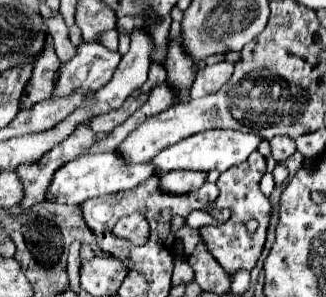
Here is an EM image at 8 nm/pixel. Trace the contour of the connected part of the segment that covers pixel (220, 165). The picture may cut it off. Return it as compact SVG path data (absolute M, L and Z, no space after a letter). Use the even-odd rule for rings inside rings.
M212 129L212 131L202 131L198 135L190 135L190 139L182 139L174 147L166 147L166 151L160 151L152 159L152 163L158 163L158 169L162 173L168 173L174 169L192 169L192 171L218 169L222 173L238 163L244 163L248 155L258 149L260 143L262 143L262 137L254 133L242 133L234 129Z

